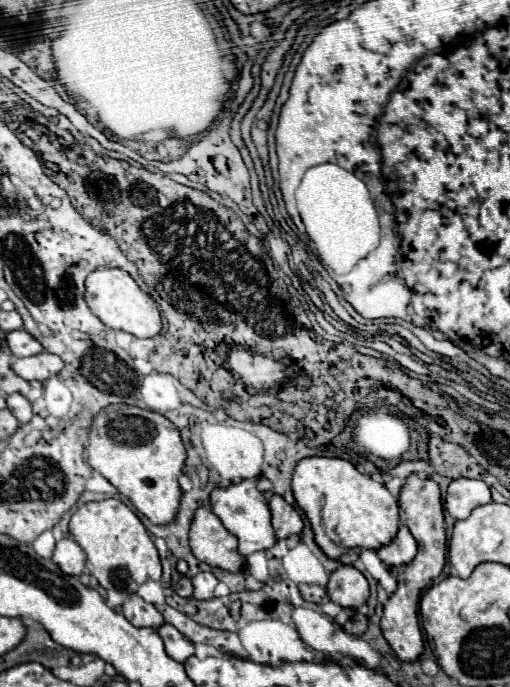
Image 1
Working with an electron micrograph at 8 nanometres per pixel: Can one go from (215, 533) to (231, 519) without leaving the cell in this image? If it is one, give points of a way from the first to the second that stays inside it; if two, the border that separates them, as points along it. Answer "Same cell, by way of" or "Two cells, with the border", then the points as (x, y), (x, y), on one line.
Two cells, with the border (210, 506), (212, 511), (222, 521), (222, 525), (236, 537), (238, 540), (238, 551), (245, 558)

